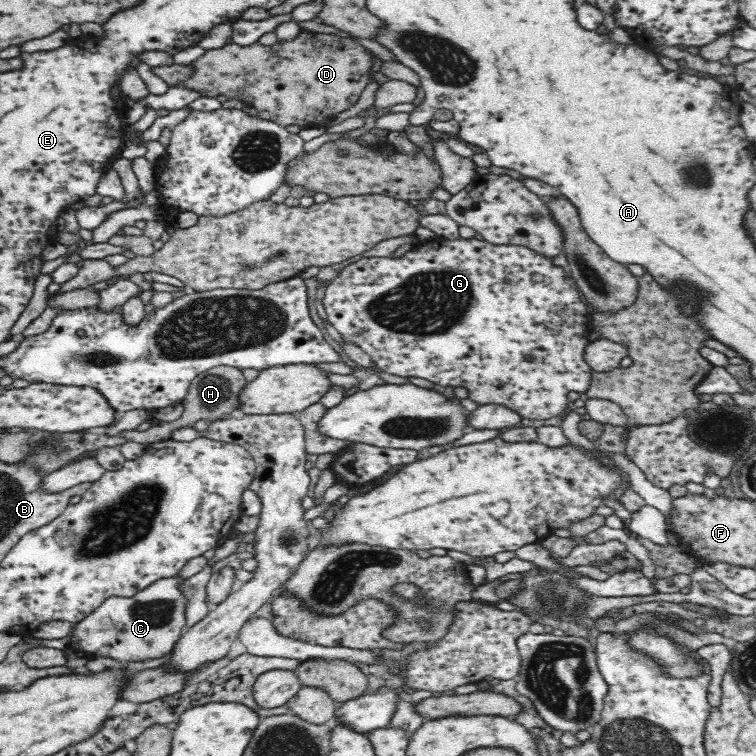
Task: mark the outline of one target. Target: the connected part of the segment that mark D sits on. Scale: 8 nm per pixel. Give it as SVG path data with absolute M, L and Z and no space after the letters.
M302 30L294 40L279 40L272 46L252 44L239 46L226 44L224 47L205 51L196 62L189 65L194 69L188 80L181 82L182 88L195 90L201 96L216 98L226 96L227 100L240 100L256 108L257 116L280 126L296 124L302 129L324 126L339 112L352 108L357 103L362 90L369 83L374 60L372 53L352 38L340 38L334 34L316 34Z

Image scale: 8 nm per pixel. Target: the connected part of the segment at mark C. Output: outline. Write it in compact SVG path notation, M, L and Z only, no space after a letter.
M182 577L160 579L131 597L108 597L92 614L74 626L70 647L88 660L112 658L120 662L144 662L166 656L188 629L186 597L180 591L182 582Z

